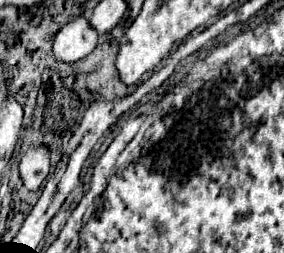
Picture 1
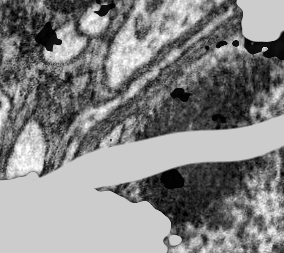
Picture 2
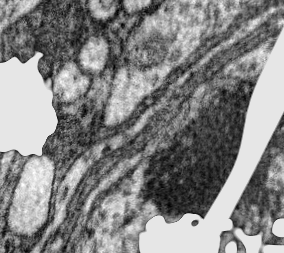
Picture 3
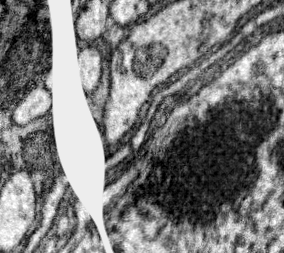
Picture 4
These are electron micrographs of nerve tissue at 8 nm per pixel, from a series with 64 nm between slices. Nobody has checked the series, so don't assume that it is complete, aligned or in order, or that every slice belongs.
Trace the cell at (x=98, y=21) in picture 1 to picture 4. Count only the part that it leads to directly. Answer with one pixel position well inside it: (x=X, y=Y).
(x=88, y=69)

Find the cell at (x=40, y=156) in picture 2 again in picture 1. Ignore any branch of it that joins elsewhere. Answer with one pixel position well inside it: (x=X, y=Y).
(x=35, y=167)

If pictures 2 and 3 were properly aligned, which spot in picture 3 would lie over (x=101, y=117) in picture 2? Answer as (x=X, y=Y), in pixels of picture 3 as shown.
(x=109, y=144)

